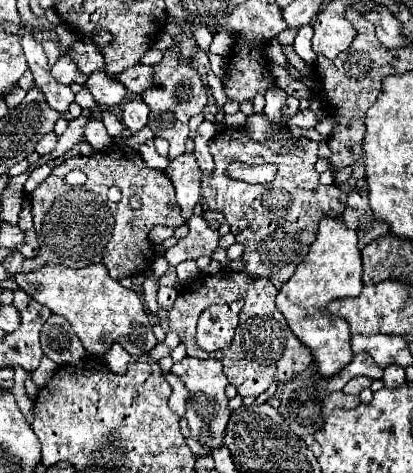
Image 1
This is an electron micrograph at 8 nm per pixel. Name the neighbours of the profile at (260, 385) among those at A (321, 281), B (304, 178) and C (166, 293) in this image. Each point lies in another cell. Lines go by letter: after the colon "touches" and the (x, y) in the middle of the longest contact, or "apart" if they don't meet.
A: touches (290, 327)
B: touches (262, 276)
C: touches (173, 302)

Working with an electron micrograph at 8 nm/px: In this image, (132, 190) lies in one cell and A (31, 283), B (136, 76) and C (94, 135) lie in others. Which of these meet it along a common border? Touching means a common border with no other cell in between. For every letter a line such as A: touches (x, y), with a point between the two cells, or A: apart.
A: touches (70, 267)
B: apart
C: touches (103, 148)

